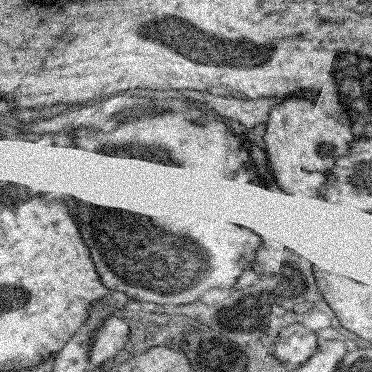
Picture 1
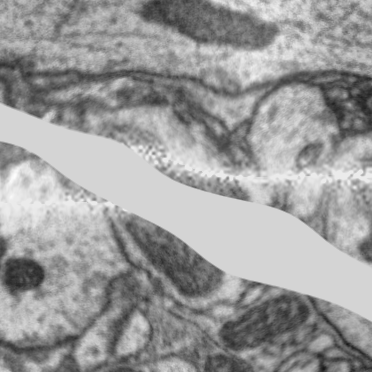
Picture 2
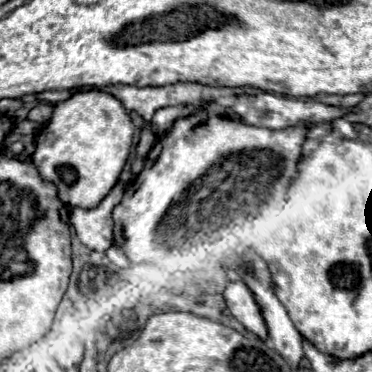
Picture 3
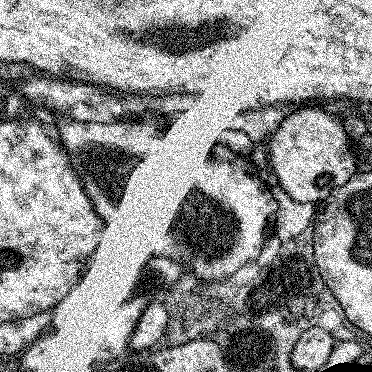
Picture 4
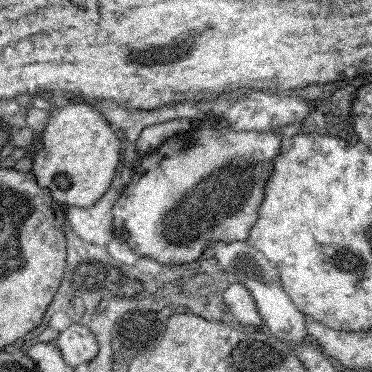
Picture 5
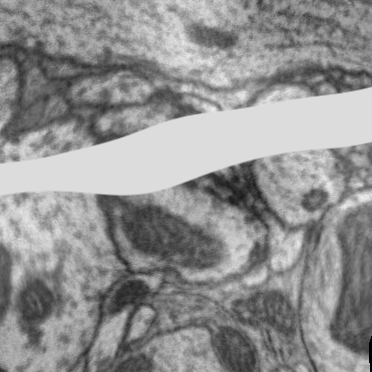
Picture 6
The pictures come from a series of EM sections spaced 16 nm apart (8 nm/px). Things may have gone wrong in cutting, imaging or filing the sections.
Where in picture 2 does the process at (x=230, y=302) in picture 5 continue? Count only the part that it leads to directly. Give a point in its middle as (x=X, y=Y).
(x=134, y=337)

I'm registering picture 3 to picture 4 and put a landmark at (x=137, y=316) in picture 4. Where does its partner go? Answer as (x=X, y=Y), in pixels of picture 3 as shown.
(x=256, y=300)

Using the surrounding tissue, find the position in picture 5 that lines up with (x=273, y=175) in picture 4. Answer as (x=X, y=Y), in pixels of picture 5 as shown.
(x=116, y=176)

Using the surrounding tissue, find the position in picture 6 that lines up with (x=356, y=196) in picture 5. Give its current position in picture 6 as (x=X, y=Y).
(x=7, y=210)

